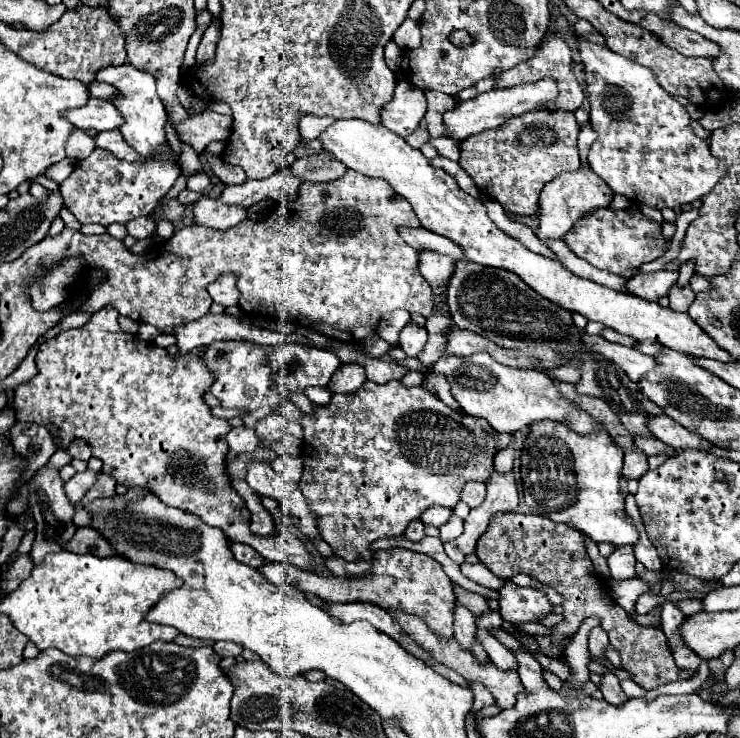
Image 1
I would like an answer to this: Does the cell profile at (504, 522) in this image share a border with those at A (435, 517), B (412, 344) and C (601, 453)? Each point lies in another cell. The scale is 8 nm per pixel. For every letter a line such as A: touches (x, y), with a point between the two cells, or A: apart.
A: apart
B: apart
C: touches (560, 522)

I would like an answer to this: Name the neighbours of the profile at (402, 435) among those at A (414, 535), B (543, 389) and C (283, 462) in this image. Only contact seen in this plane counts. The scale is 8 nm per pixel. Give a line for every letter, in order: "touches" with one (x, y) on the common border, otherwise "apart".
A: touches (410, 524)
B: touches (479, 417)
C: touches (302, 466)

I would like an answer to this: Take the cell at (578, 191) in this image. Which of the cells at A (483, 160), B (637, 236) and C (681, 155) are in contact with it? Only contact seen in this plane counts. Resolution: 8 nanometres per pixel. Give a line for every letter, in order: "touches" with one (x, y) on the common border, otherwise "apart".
A: touches (551, 181)
B: touches (583, 217)
C: touches (602, 179)

